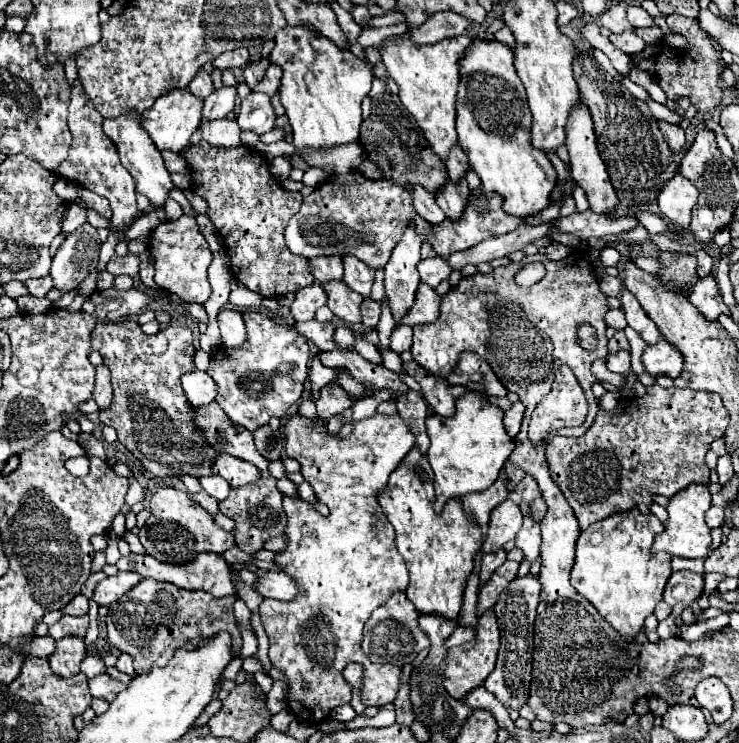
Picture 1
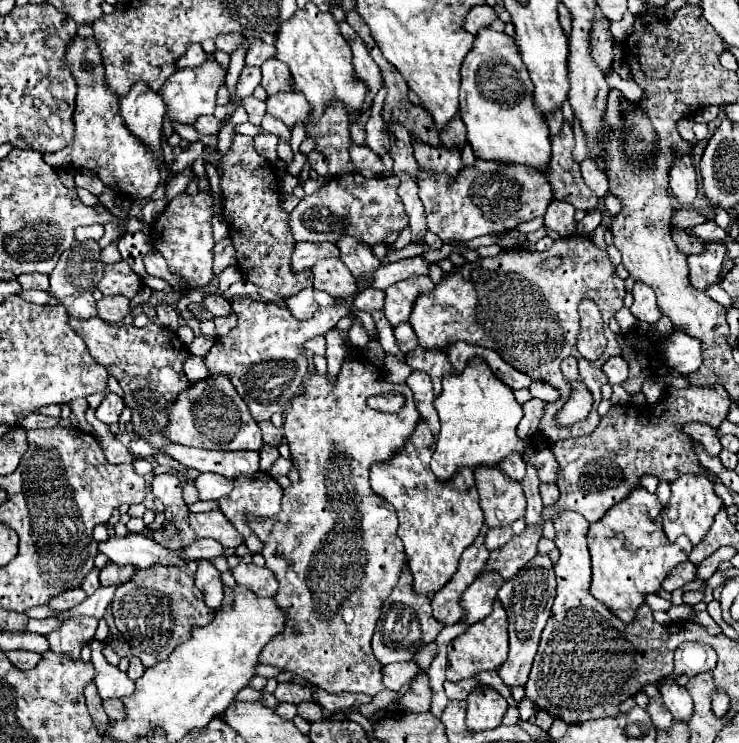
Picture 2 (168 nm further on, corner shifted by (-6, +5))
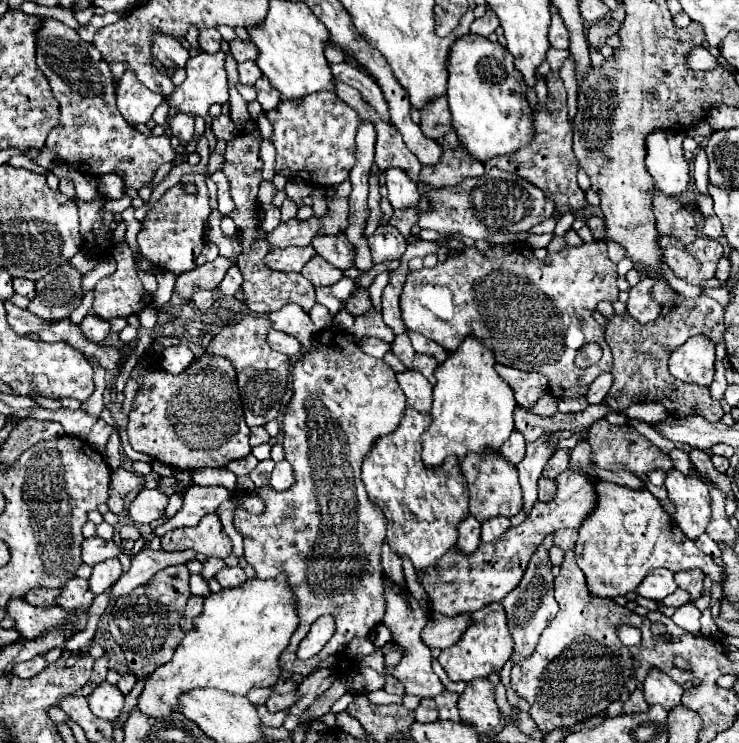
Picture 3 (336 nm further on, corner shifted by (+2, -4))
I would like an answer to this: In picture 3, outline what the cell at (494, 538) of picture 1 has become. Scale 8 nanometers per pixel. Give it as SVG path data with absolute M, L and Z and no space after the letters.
M496 452L490 456L476 456L476 454L464 456L464 460L460 460L460 468L470 490L470 514L478 522L496 516L512 518L522 510L522 490L518 484L516 468L512 468L502 456L498 456Z

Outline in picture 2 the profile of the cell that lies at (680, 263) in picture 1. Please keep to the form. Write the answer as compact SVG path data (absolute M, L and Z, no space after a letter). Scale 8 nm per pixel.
M678 227L672 229L672 239L674 239L676 247L678 247L684 255L692 255L692 253L698 253L698 251L704 249L704 243L702 243L700 237L690 235L688 231L678 229Z

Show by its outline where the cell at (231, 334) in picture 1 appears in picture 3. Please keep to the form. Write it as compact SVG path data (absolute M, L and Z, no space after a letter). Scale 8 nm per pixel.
M196 290L196 294L192 296L192 302L200 312L208 312L214 302L214 292L212 290Z

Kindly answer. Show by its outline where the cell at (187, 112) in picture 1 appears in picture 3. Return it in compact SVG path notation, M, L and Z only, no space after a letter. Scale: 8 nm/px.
M200 52L198 56L190 58L186 64L186 80L174 88L172 96L166 96L170 108L202 118L208 114L208 108L212 104L224 104L226 100L228 100L228 78L224 70L224 52L216 52L216 54Z

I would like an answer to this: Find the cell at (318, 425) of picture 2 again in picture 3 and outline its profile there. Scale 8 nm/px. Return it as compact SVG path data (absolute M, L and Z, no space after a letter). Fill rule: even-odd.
M330 326L326 330L322 330L318 336L316 336L316 344L314 344L314 350L312 354L304 354L296 360L294 364L294 370L292 370L292 376L294 376L294 396L292 400L288 402L286 406L286 412L284 412L284 418L282 418L282 446L284 446L284 456L286 460L292 464L294 468L294 486L288 488L286 492L274 492L274 488L270 486L264 486L264 488L258 488L256 494L266 502L266 510L256 516L256 514L250 514L246 510L236 510L236 516L234 516L234 524L236 524L236 530L244 536L244 560L256 570L256 576L258 578L272 578L272 572L276 574L286 574L286 580L288 580L288 586L292 588L292 594L294 594L294 600L296 600L296 610L298 610L298 616L300 616L300 624L296 628L296 632L292 634L290 638L290 644L288 648L280 654L280 668L286 670L286 672L292 672L292 674L302 674L302 676L310 676L318 670L318 664L322 660L328 660L330 656L332 658L338 658L338 666L336 666L336 672L340 674L348 674L350 672L350 658L346 656L346 648L350 644L350 640L354 638L368 638L372 636L372 630L382 622L382 616L384 616L384 572L380 568L380 552L382 552L382 546L384 546L384 538L386 538L386 520L384 520L384 514L380 512L380 508L376 508L376 504L372 504L366 496L366 490L364 490L364 484L360 480L360 466L362 466L362 460L368 456L368 452L372 450L372 444L380 438L380 436L388 436L392 434L398 426L400 426L400 420L404 418L404 410L406 410L406 398L404 398L404 392L400 390L398 382L396 382L396 374L392 372L392 368L384 362L384 360L378 360L378 358L372 358L368 354L364 354L360 350L360 346L354 342L354 340L348 340L348 336L344 334L344 330L340 330L338 326ZM324 614L330 614L334 616L336 620L336 632L334 636L330 638L330 642L322 648L322 652L318 652L316 656L308 658L308 660L300 660L296 656L296 650L298 650L298 644L300 640L308 634L308 626L312 626L314 620L318 620L320 616Z

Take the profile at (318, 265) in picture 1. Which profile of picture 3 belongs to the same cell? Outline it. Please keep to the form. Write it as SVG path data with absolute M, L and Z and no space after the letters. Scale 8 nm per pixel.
M312 246L306 248L272 248L270 254L266 256L266 264L274 270L280 272L300 272L304 268L304 264L316 256L316 250Z

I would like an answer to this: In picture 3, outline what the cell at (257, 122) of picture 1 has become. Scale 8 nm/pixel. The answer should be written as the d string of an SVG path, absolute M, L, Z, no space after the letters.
M314 92L302 100L280 102L278 108L266 112L266 118L274 128L276 172L286 178L300 176L318 186L336 186L348 178L354 164L354 136L360 120L334 92Z

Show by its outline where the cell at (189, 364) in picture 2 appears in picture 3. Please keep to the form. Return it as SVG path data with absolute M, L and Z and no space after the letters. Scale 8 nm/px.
M172 346L172 348L164 348L160 364L166 372L172 372L176 376L176 374L184 372L188 368L188 364L192 364L192 358L194 358L194 354L190 352L188 346Z

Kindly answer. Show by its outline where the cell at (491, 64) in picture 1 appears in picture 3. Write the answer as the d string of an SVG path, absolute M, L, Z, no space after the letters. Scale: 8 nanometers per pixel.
M466 34L452 44L446 98L460 144L480 162L500 154L512 154L518 148L528 146L534 136L532 108L526 102L526 84L516 70L512 56L498 42Z

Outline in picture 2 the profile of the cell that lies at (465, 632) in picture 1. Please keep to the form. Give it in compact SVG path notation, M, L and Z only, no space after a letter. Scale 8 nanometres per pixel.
M428 643L428 645L424 645L422 649L418 649L418 651L414 653L412 663L418 665L418 671L426 671L426 669L430 667L434 655L436 655L436 643Z

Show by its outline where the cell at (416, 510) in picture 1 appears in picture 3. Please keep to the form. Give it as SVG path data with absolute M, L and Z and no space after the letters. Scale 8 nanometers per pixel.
M408 408L398 430L376 440L372 452L366 456L366 460L362 464L362 482L366 486L368 498L388 518L388 536L386 538L388 538L392 552L396 552L400 558L408 558L418 572L426 572L426 568L430 564L436 564L448 550L452 550L452 546L456 546L458 524L460 524L460 520L470 516L470 512L468 512L470 496L468 496L466 480L460 472L460 464L456 462L456 458L450 456L448 460L444 460L444 464L440 468L426 468L422 464L422 458L420 458L422 434L428 430L428 426L430 426L430 416Z

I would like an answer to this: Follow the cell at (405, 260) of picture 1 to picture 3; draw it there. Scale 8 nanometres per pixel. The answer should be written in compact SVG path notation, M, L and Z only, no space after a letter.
M388 168L386 170L386 188L388 188L388 200L394 208L414 208L420 200L416 184L400 170L400 168Z

